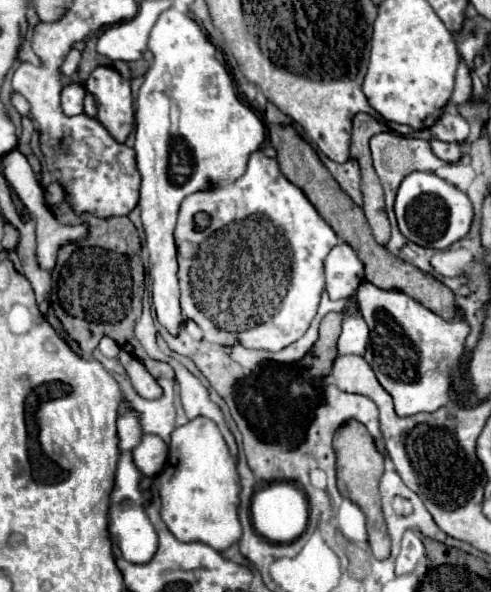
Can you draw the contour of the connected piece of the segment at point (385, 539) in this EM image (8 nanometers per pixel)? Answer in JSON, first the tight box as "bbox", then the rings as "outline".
{"bbox":[334,419,390,559],"outline":[[[352,419],[346,425],[342,425],[336,435],[334,435],[334,449],[336,449],[336,471],[338,471],[338,489],[342,497],[350,499],[356,503],[368,519],[368,543],[376,559],[386,559],[390,557],[390,537],[386,531],[386,521],[382,515],[380,507],[380,493],[378,493],[378,483],[384,473],[384,457],[376,449],[376,443],[368,429]]]}

